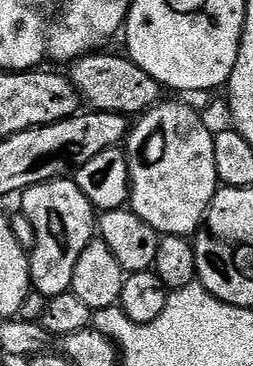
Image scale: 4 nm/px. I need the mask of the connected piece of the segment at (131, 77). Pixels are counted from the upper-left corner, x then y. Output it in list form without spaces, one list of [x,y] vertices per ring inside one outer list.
[[[107,50],[93,52],[90,56],[80,56],[70,65],[71,85],[79,91],[80,101],[88,109],[96,112],[108,112],[109,114],[121,114],[128,118],[138,118],[164,99],[165,89],[157,82],[157,78],[153,78],[153,74],[145,74],[145,70],[141,70],[141,66],[134,64],[126,55],[110,56],[109,53],[110,51]]]

